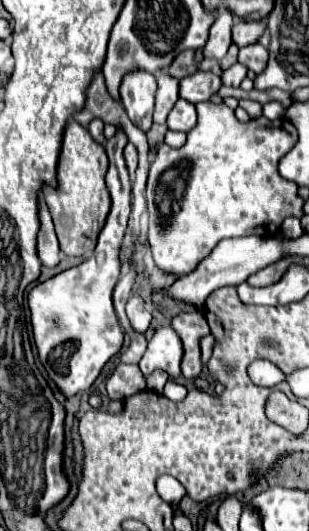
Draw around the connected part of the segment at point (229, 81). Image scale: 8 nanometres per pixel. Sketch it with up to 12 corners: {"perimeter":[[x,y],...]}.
{"perimeter":[[233,64],[221,74],[223,86],[239,88],[247,68]]}

